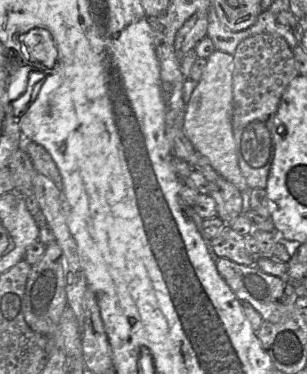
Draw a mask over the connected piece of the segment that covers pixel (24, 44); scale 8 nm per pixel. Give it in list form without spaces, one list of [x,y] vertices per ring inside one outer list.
[[[33,28],[19,36],[24,57],[31,65],[43,71],[52,69],[57,61],[57,48],[46,29]]]

